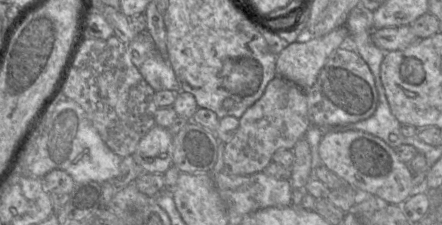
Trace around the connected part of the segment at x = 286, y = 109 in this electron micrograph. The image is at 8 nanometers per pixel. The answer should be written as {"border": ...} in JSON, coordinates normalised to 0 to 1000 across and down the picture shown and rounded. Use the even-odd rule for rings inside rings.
{"border":[[[627,333],[604,378],[593,431],[541,524],[529,609],[509,636],[505,764],[568,778],[593,764],[631,662],[663,662],[701,564],[695,427],[670,373]]]}

